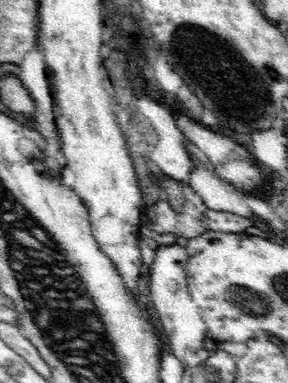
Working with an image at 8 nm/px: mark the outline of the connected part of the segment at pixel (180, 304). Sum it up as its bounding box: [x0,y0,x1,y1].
[147,246,209,367]

